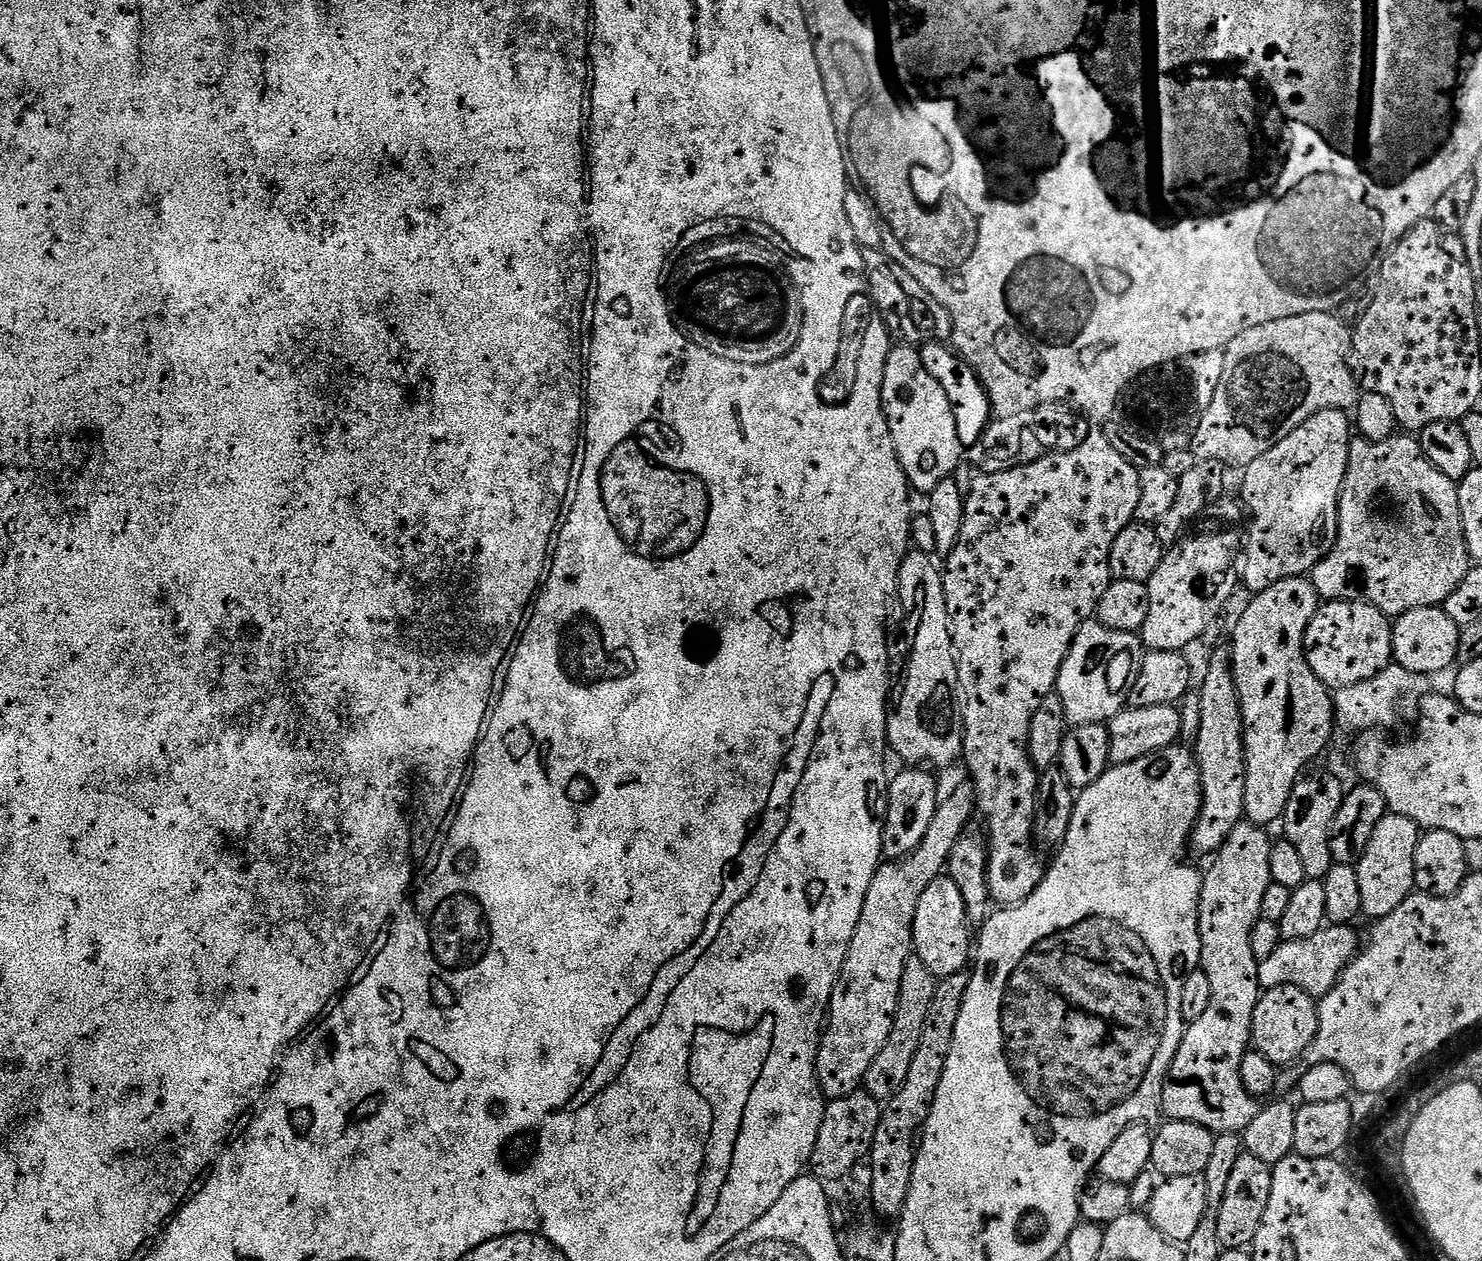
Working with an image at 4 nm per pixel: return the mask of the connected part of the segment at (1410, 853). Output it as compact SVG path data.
M1388 812L1383 816L1382 819L1378 822L1378 826L1374 826L1374 832L1370 834L1370 840L1366 842L1366 846L1364 847L1364 853L1360 856L1360 859L1356 861L1354 865L1354 869L1356 872L1356 878L1358 880L1358 894L1360 895L1360 911L1366 917L1369 916L1369 921L1375 922L1377 920L1381 920L1382 918L1386 918L1386 914L1390 914L1394 909L1397 908L1403 900L1408 899L1409 896L1413 895L1414 892L1414 863L1415 863L1415 850L1416 850L1416 842L1418 839L1418 829L1414 822L1410 822L1408 818L1405 816L1399 816L1397 812Z

